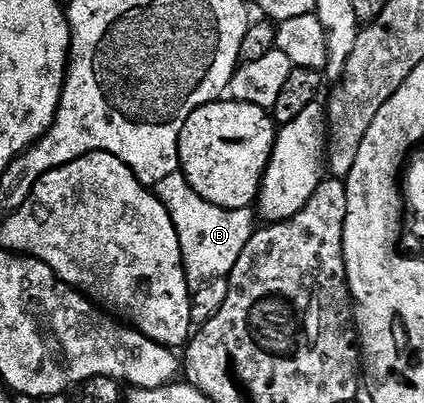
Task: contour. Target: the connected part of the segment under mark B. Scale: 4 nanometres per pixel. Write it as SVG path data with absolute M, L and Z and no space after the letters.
M181 170L164 177L164 181L158 183L156 194L164 209L168 209L168 217L172 217L190 288L197 289L208 285L208 281L229 277L236 261L240 261L240 253L244 253L244 245L248 245L248 241L254 236L255 212L250 209L225 211L204 201L204 197L200 197L200 193L196 193L196 189L188 185Z

